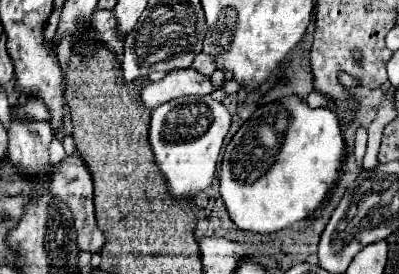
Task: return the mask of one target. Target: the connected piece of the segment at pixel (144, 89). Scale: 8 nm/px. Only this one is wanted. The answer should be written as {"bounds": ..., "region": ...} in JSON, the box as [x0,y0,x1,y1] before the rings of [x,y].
{"bounds":[139,68,213,110],"region":[[[185,68],[185,70],[171,70],[159,82],[145,82],[139,90],[139,96],[143,108],[155,110],[159,104],[179,96],[205,96],[211,92],[213,86],[207,76],[201,76],[195,70]]]}

